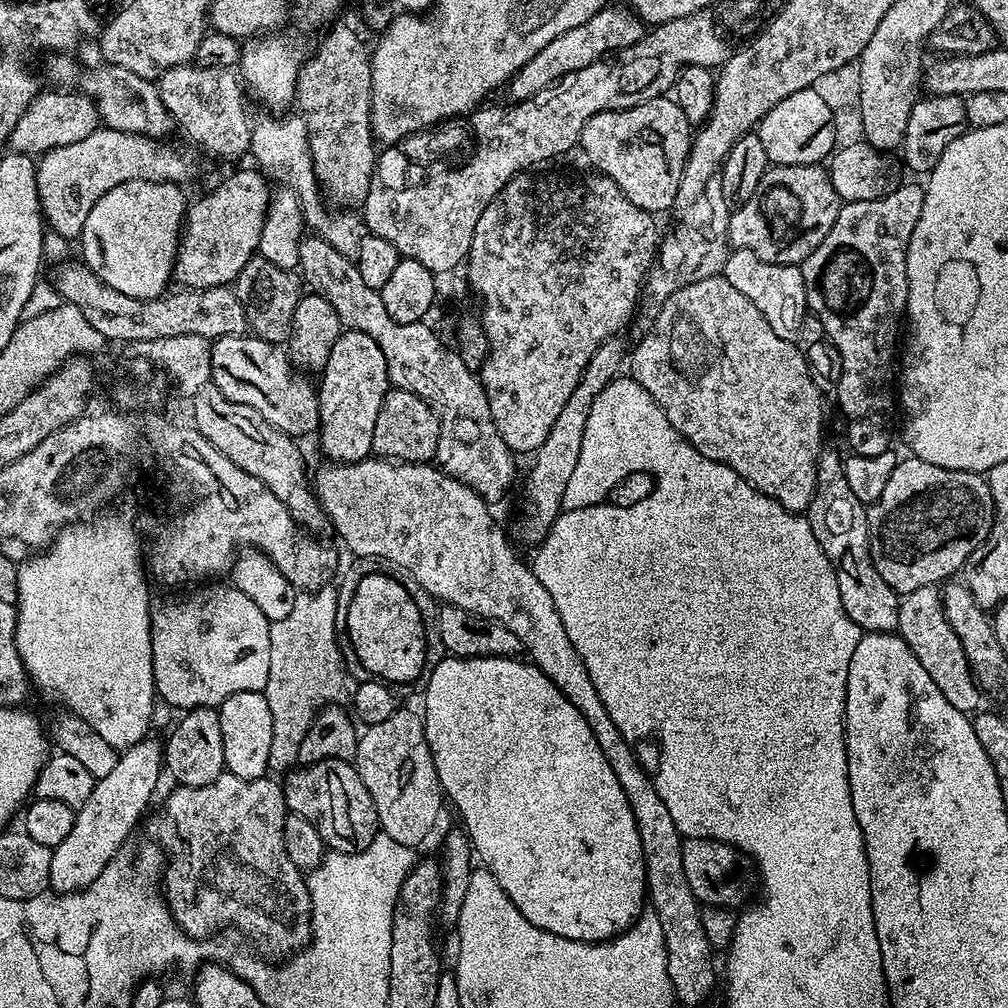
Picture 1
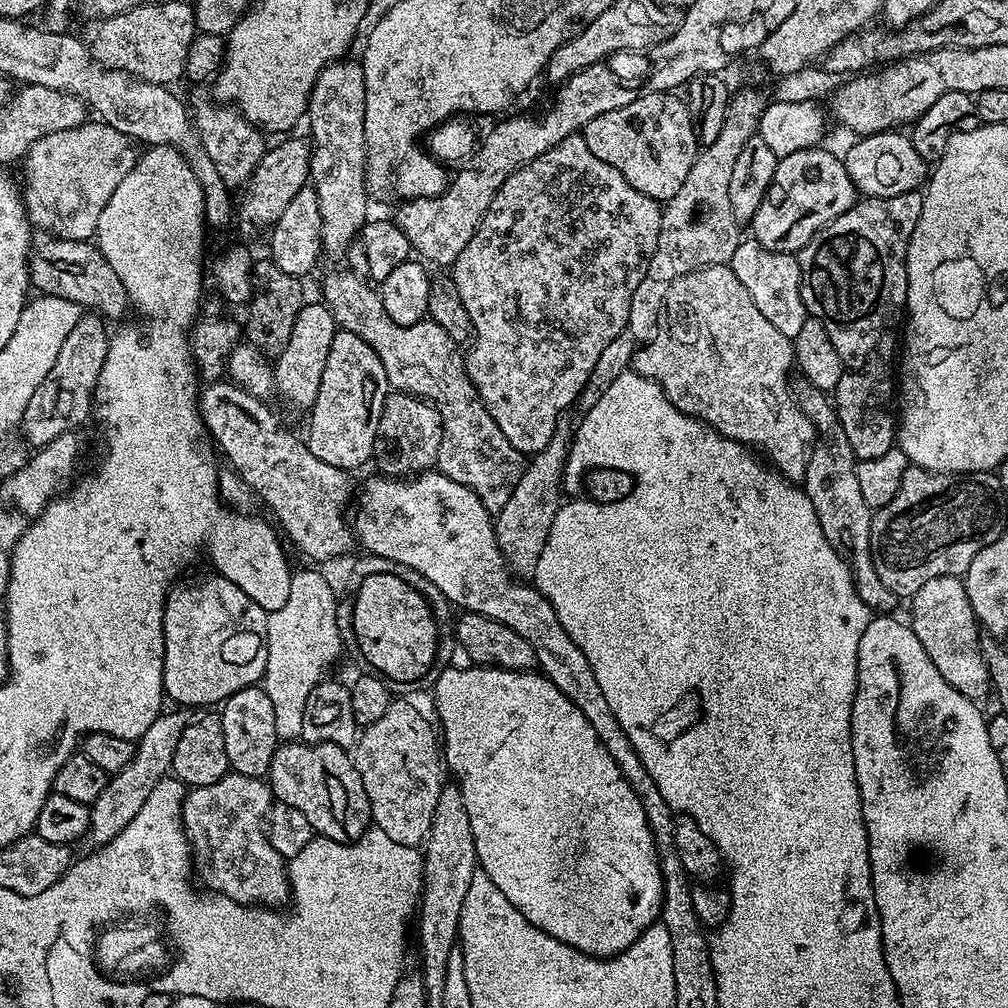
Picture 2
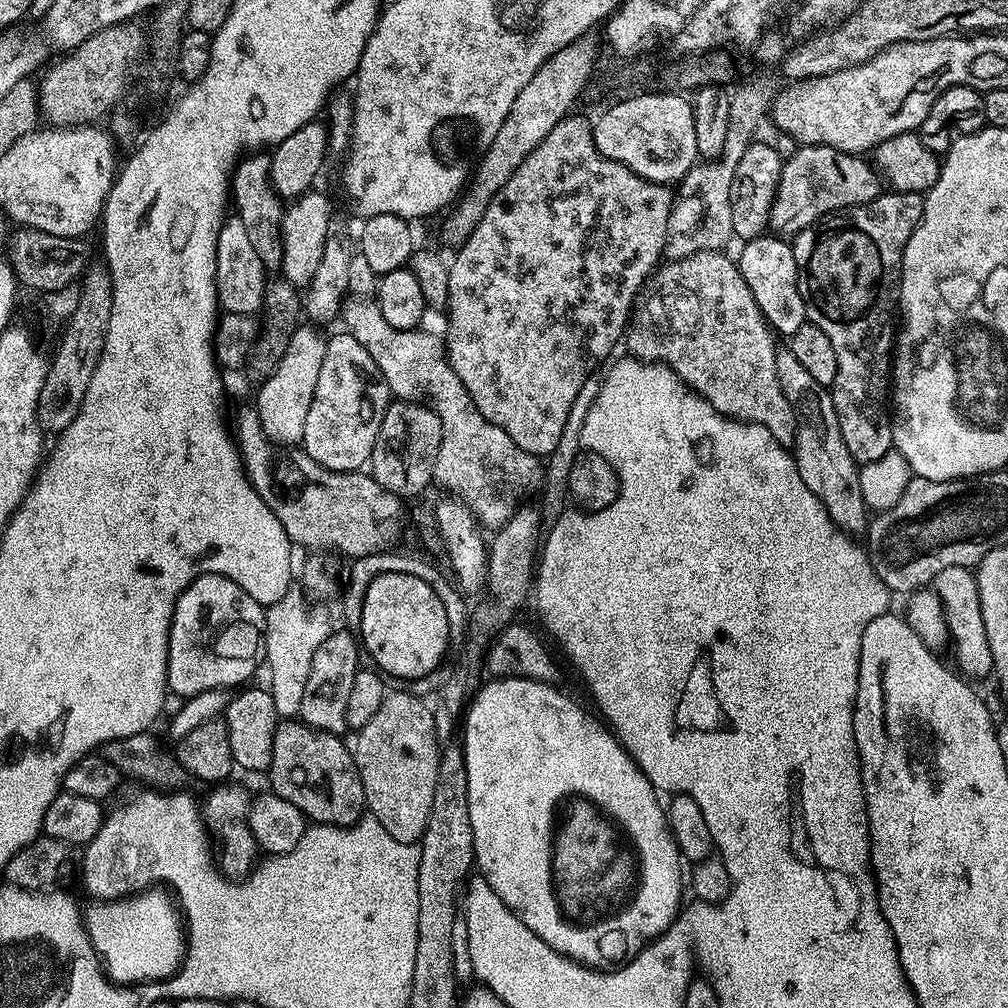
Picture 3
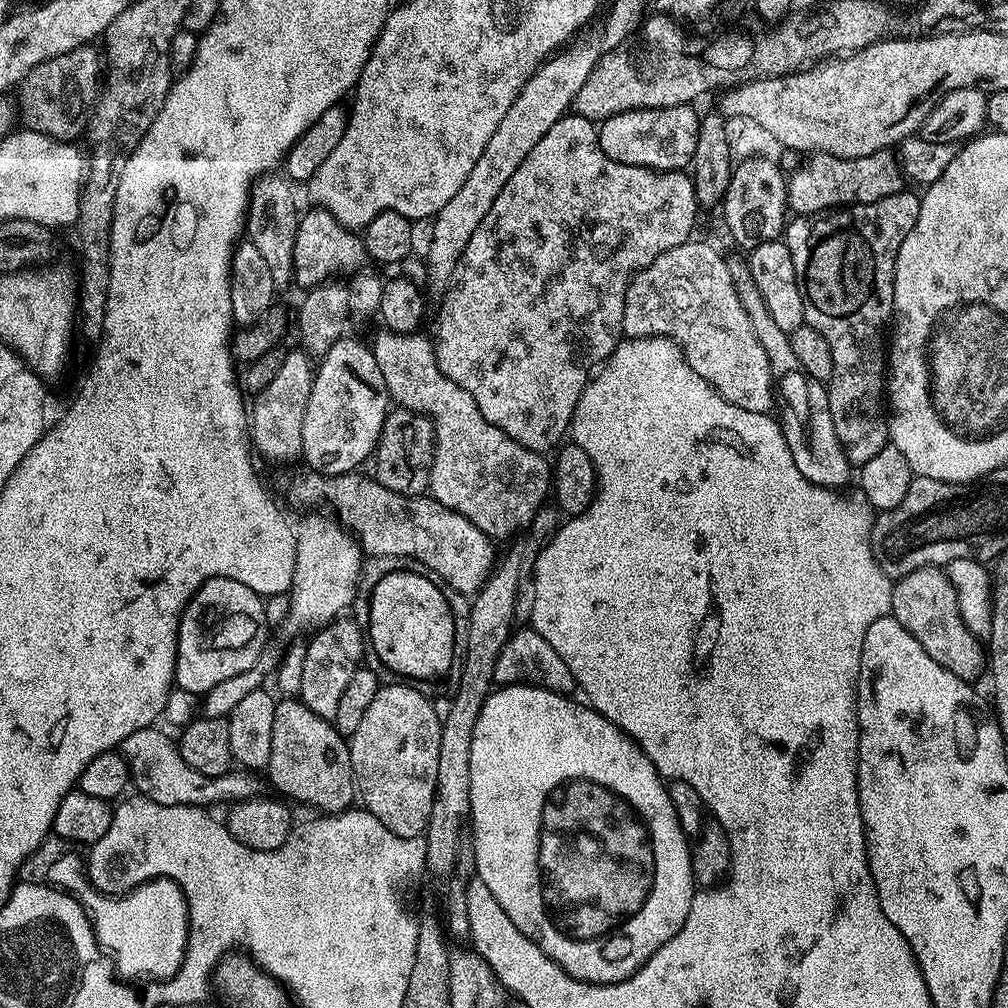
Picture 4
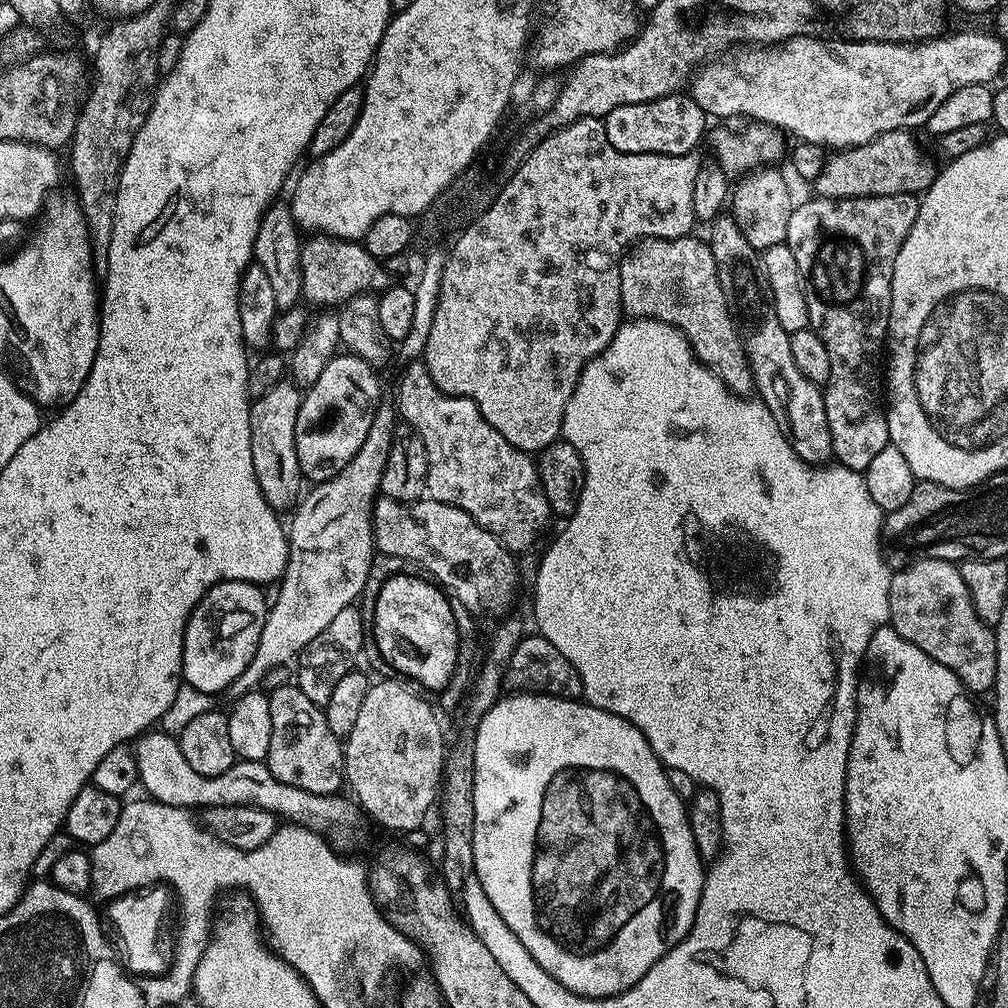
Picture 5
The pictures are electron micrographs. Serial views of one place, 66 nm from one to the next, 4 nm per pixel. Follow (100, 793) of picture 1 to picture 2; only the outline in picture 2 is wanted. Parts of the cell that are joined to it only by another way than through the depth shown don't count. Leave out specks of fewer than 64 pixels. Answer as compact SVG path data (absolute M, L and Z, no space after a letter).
M184 706L177 707L176 712L161 711L160 716L150 722L150 730L142 734L139 740L135 741L136 752L130 758L130 762L121 772L115 773L109 779L106 790L98 794L98 798L90 805L90 826L88 827L87 839L93 840L93 845L102 846L110 842L138 814L142 808L142 802L146 802L146 797L150 795L150 790L158 781L169 775L174 758L174 746L178 746L178 738L182 738L182 730L192 723L193 713Z

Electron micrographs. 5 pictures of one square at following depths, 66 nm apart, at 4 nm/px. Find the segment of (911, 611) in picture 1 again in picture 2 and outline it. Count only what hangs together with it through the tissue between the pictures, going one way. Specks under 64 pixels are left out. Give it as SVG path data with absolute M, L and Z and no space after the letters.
M939 576L930 578L926 586L922 586L910 598L912 604L912 620L910 626L922 642L922 650L930 654L930 662L958 694L977 702L989 695L992 679L980 649L982 630L976 623L976 615L970 606L970 598L966 598L966 586L959 576Z

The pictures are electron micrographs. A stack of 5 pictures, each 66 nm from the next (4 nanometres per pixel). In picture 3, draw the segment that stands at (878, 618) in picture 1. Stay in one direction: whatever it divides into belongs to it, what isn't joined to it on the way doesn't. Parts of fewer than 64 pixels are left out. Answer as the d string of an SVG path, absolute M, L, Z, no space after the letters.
M790 350L777 351L776 373L782 394L791 402L799 424L794 441L794 459L802 482L806 482L806 490L810 490L810 494L822 502L826 514L840 531L863 533L870 513L862 502L862 490L858 486L860 469L850 450L846 450L831 391L825 385L814 382L814 378L810 378L810 373L799 364L798 358L794 358Z

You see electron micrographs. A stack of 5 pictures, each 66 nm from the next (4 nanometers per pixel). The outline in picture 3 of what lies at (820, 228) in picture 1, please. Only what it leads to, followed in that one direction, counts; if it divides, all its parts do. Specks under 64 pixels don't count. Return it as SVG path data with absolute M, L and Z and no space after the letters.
M806 144L795 150L797 152L789 160L787 157L780 166L780 181L768 219L768 227L775 235L781 238L795 238L812 224L818 224L821 220L854 208L858 204L868 204L881 195L882 181L876 175L875 167L867 159L850 152L839 152L837 148L825 144Z

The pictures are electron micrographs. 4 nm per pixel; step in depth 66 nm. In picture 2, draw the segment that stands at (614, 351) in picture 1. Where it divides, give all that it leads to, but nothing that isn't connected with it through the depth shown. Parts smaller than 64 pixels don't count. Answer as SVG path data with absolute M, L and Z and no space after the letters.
M561 418L556 423L550 442L546 442L546 446L542 446L542 450L538 450L525 463L522 478L518 478L518 486L514 486L510 498L506 498L506 506L495 513L496 541L502 550L504 561L517 577L535 577L542 546L546 546L546 538L550 538L554 514L558 514L562 503L560 483L565 483L566 480L564 464L568 461L573 435L574 424L568 418Z

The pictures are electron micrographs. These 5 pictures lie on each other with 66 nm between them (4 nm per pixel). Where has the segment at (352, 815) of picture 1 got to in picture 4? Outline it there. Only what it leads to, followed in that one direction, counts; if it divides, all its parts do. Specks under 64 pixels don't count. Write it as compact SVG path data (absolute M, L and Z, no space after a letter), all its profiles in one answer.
M284 698L276 705L266 775L281 792L277 792L281 797L309 804L320 814L346 812L353 807L355 800L352 799L358 796L349 741L329 721L318 718L299 698Z

